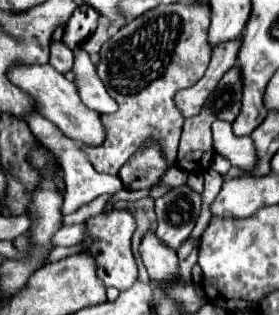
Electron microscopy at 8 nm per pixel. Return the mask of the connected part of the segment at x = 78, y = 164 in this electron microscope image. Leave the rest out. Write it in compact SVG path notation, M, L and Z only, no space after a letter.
M27 112L25 114L25 120L29 120L27 124L29 124L33 136L37 136L45 146L49 146L57 154L57 158L59 158L59 164L63 168L63 178L65 178L63 214L75 212L79 206L91 202L93 198L97 198L101 194L117 194L117 192L121 192L125 188L121 184L121 178L119 176L109 176L109 174L95 172L95 168L91 166L91 162L87 160L87 156L79 150L79 144L75 140L69 140L67 136L63 136L63 132L55 124L51 124L47 118L43 118L41 114L35 114L35 112Z

